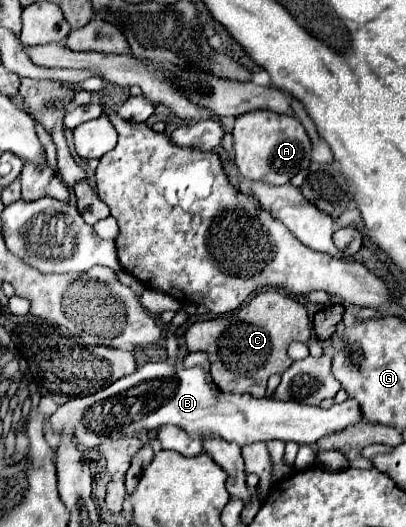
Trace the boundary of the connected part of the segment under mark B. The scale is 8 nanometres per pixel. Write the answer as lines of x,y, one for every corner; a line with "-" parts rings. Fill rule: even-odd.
145,363
135,373
121,377
113,385
87,395
73,399
65,405
59,405
55,415
49,419
53,429
63,429
67,423
73,427
73,437
85,449
97,447
103,439
119,439
141,429
157,429
159,425
177,425
193,437
213,437
219,435
225,441
237,445
249,445
255,441
293,441
299,445
313,445
317,439
329,433
341,433
343,429
363,421
361,407
355,399
345,403
333,403
329,409
301,405
295,401
273,401
273,399
255,399
249,395
221,393
215,395
211,385
205,381
205,371
201,367
171,367
167,363

